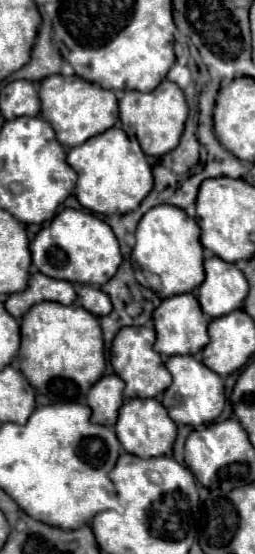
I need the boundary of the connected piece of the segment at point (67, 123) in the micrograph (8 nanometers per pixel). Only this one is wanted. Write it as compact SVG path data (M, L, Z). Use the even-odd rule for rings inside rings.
M59 74L47 76L39 86L39 98L41 98L41 118L53 126L57 140L65 148L79 146L91 136L105 132L107 128L115 126L119 118L115 94L97 84L81 80L79 76L59 76Z

